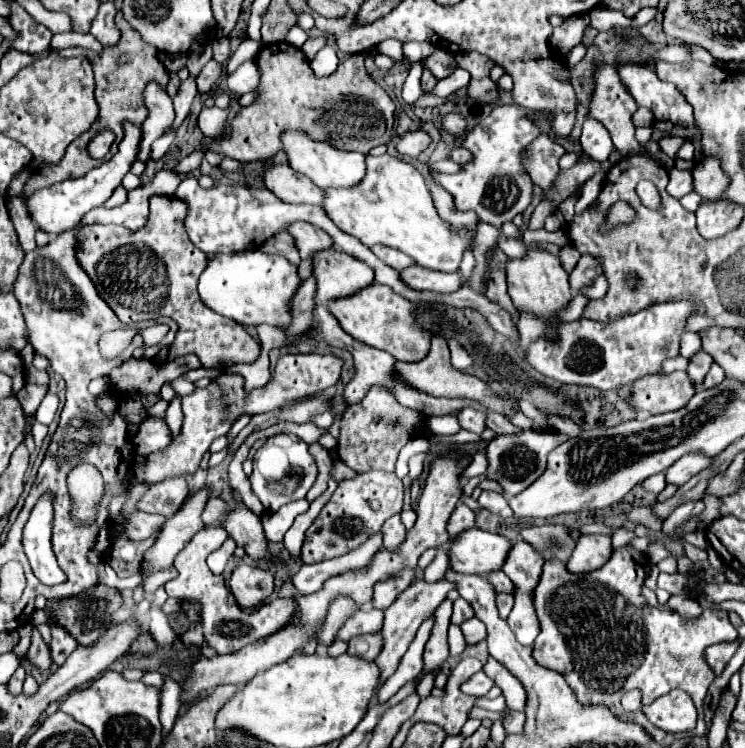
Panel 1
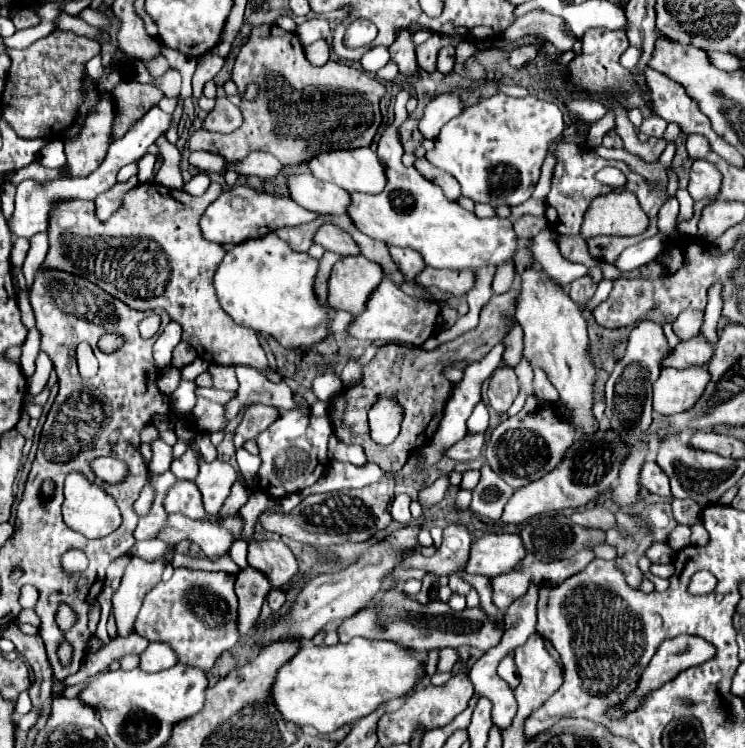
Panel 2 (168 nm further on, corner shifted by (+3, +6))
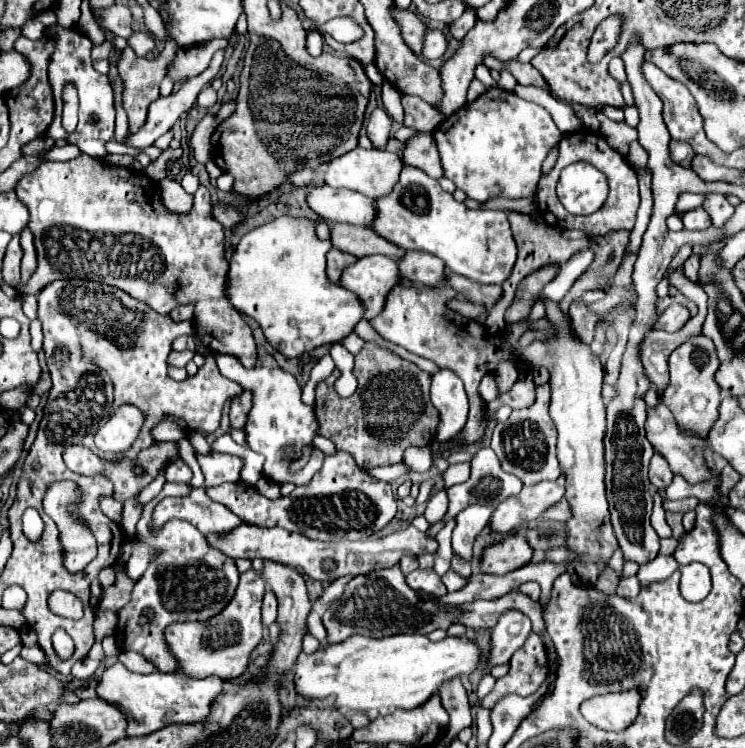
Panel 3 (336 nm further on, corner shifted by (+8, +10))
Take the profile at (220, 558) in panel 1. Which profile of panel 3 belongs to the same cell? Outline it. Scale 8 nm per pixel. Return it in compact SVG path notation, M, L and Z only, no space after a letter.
M262 478L258 484L256 484L258 492L262 492L262 496L266 498L278 498L280 496L280 484L274 482L274 480L268 480L268 478Z

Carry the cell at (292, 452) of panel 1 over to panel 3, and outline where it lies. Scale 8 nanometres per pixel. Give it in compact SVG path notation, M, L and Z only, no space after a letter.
M216 354L216 364L225 377L237 382L242 388L252 390L252 410L248 414L244 432L248 446L266 456L264 462L264 476L274 482L294 482L308 484L312 476L322 468L324 454L314 448L312 460L296 474L290 474L288 466L294 458L302 454L304 444L312 444L312 436L318 430L318 420L314 416L314 408L306 406L300 400L300 386L292 374L286 374L282 368L254 368L246 370L234 356L228 354Z

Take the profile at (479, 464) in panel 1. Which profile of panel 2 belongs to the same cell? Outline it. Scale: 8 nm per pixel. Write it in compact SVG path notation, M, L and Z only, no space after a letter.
M449 474L437 478L433 486L427 486L427 488L419 490L419 502L421 502L421 506L429 508L429 506L441 502L445 492L447 492L447 488L449 488Z

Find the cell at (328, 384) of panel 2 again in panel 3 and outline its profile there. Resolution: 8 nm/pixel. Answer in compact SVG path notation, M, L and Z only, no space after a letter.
M336 342L336 344L332 344L330 346L330 356L332 356L332 360L334 360L334 364L336 364L336 368L340 370L341 374L346 373L346 384L350 383L354 386L354 392L357 389L358 383L354 375L352 374L352 366L354 366L354 356L340 344L340 342Z

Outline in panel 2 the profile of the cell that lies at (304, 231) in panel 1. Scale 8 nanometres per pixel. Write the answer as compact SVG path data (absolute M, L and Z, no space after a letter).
M323 224L315 232L313 242L321 244L325 250L335 252L339 256L357 256L359 254L359 246L353 242L353 238L335 224Z

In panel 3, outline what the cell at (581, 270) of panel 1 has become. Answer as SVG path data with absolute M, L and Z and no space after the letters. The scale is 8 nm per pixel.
M580 298L572 302L568 314L570 314L570 322L574 322L574 334L578 334L578 338L582 338L584 342L590 344L600 318L594 312L590 312Z

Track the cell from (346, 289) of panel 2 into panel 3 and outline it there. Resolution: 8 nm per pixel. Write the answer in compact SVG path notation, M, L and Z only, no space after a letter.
M364 256L356 264L348 266L340 284L356 292L366 306L366 318L376 318L386 304L386 294L402 282L398 262L388 256Z

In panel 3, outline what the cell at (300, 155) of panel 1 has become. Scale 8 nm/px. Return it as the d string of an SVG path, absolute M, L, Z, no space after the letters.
M356 148L340 158L334 158L330 162L330 170L326 172L326 184L334 186L334 188L348 188L348 190L356 190L368 198L384 198L386 194L390 194L390 190L394 188L394 184L398 182L400 170L402 170L402 160L398 154L380 150L380 148Z

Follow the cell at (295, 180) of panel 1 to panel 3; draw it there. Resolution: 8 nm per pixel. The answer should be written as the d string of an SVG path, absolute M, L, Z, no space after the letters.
M326 184L310 188L308 206L330 222L372 226L376 218L376 202L372 198L366 198L354 190L332 188Z

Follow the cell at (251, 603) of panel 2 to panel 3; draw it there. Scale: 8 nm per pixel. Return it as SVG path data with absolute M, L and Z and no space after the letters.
M248 570L240 576L240 584L236 588L234 598L228 606L216 614L216 618L208 618L204 622L174 622L166 628L166 644L172 654L176 654L178 674L188 678L206 678L220 676L224 680L240 678L248 664L252 662L250 652L262 640L262 622L260 608L264 598L264 578L254 570Z

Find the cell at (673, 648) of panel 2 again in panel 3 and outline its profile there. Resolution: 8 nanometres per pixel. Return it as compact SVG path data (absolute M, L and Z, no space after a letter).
M638 690L594 696L582 704L582 714L588 722L602 730L622 730L638 716Z

